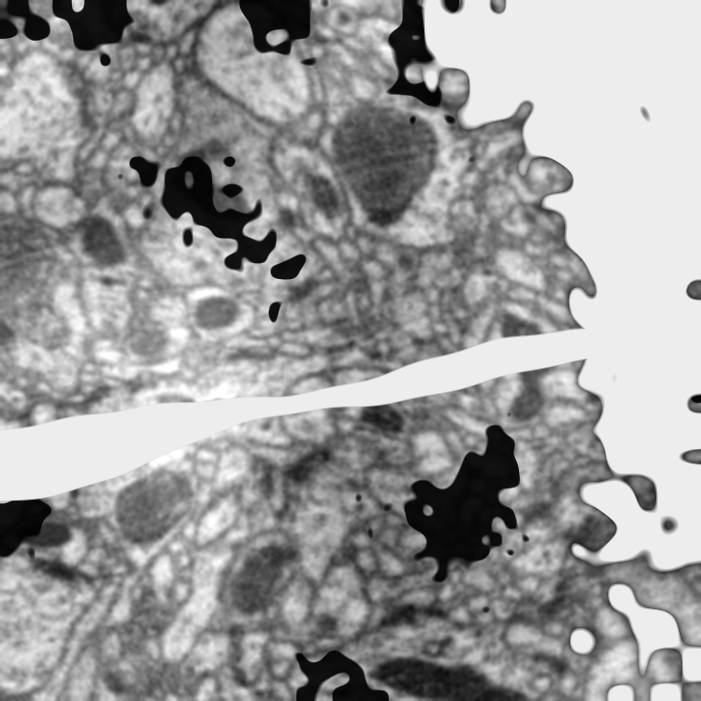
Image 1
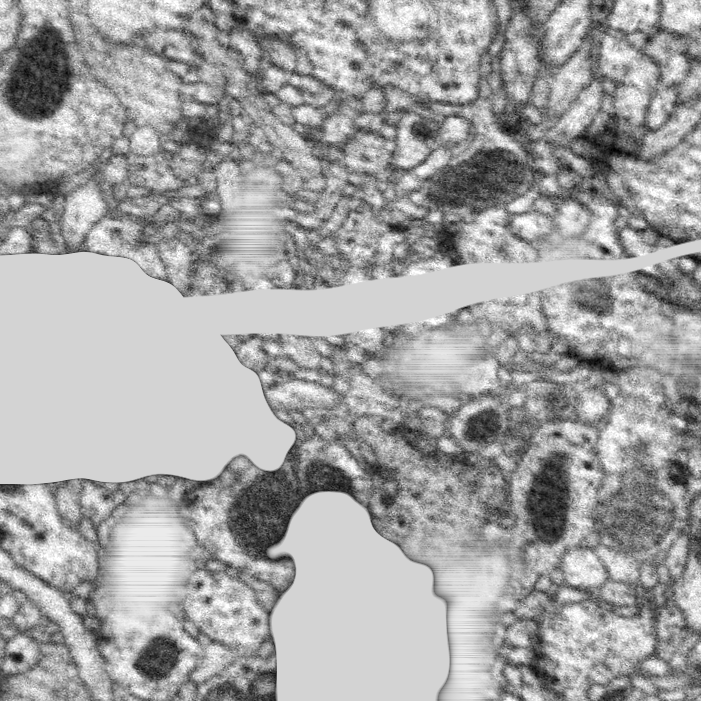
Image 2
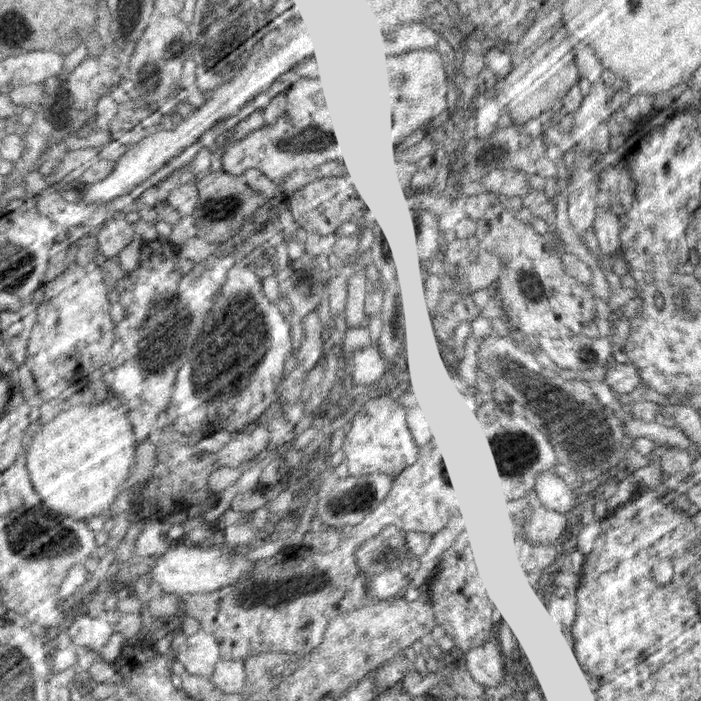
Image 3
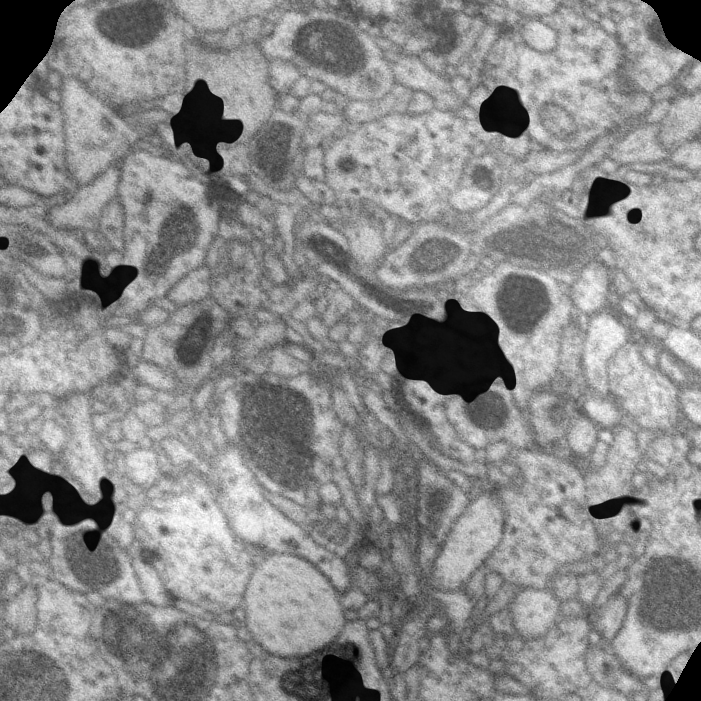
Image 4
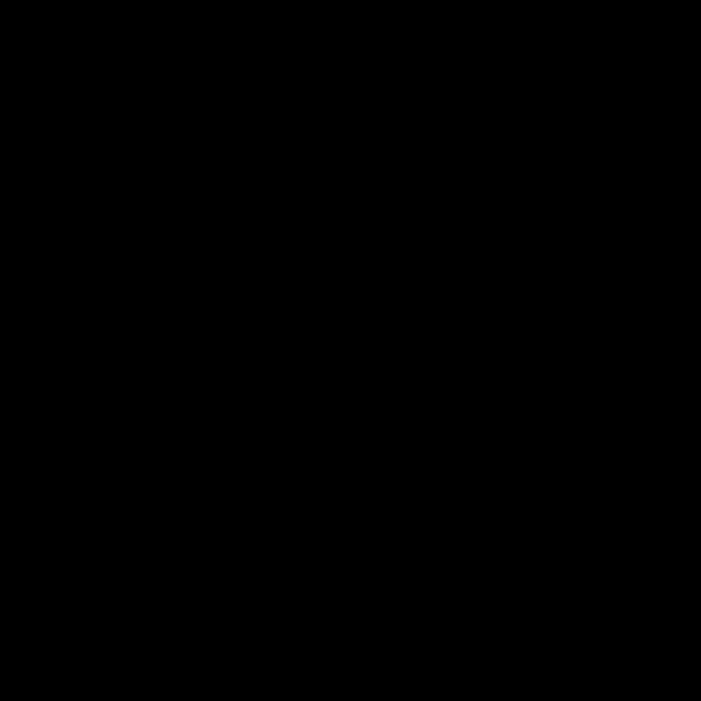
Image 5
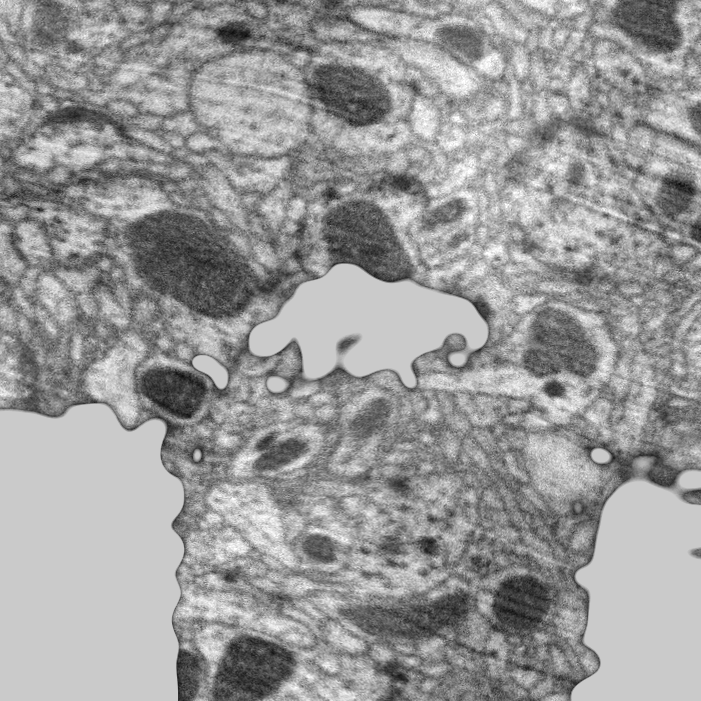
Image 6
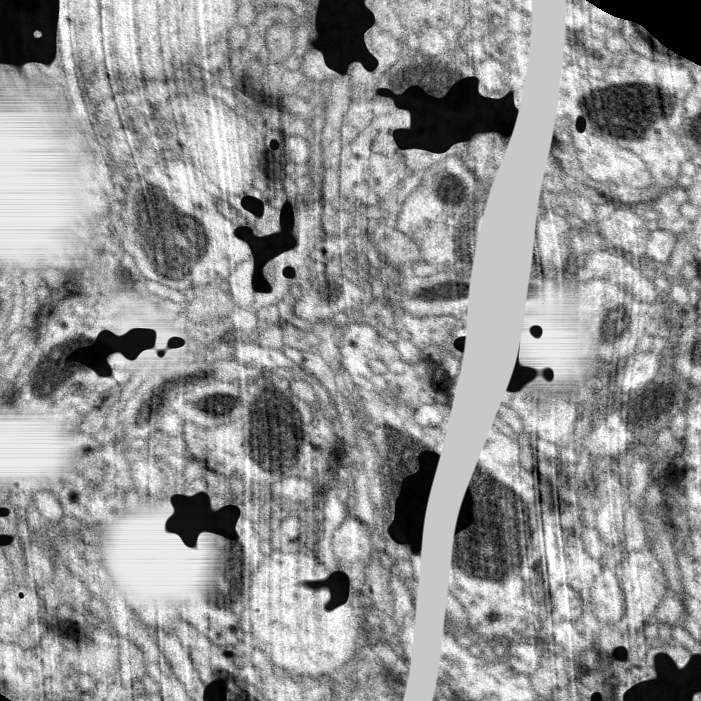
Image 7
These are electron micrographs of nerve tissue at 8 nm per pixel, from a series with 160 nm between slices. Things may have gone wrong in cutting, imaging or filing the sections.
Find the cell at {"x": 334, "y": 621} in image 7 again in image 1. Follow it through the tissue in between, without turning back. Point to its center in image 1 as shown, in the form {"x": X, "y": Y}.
{"x": 243, "y": 47}

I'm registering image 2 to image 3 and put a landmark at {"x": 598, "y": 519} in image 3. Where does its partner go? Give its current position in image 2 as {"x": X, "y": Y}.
{"x": 584, "y": 187}

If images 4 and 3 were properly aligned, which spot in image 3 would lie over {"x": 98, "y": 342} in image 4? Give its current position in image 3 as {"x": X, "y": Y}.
{"x": 191, "y": 146}

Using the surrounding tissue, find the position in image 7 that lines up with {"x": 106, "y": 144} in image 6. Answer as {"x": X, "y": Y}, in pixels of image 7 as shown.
{"x": 464, "y": 667}

